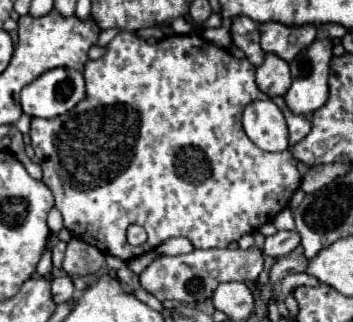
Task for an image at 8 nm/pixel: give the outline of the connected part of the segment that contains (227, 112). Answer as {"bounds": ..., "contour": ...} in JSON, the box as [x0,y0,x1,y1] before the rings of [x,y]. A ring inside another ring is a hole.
{"bounds":[29,31,301,261],"contour":[[[119,31],[113,37],[113,41],[107,45],[107,53],[103,57],[99,57],[97,61],[87,61],[87,65],[83,69],[83,77],[87,83],[85,99],[81,103],[77,103],[71,111],[67,111],[59,117],[53,117],[53,119],[35,117],[31,121],[29,135],[31,135],[31,145],[35,149],[35,155],[39,159],[39,165],[43,169],[43,183],[53,191],[55,207],[63,215],[65,229],[73,237],[97,247],[105,255],[115,255],[123,261],[129,261],[137,255],[153,251],[157,245],[161,245],[163,241],[167,241],[171,237],[187,237],[193,243],[193,247],[197,247],[197,249],[227,247],[231,241],[239,241],[243,235],[257,231],[267,221],[273,221],[275,215],[287,207],[291,195],[299,189],[301,175],[297,171],[297,161],[291,157],[291,153],[289,151],[267,153],[267,151],[259,149],[243,131],[241,115],[243,115],[245,105],[249,105],[251,101],[257,101],[257,99],[267,99],[267,95],[263,91],[259,91],[259,87],[255,85],[255,67],[247,59],[237,59],[227,49],[221,49],[221,47],[209,43],[205,37],[169,35],[169,37],[149,45],[145,39],[137,37],[135,33]],[[133,223],[145,227],[145,231],[147,231],[147,241],[143,243],[143,247],[131,247],[125,239],[125,231]]]}

